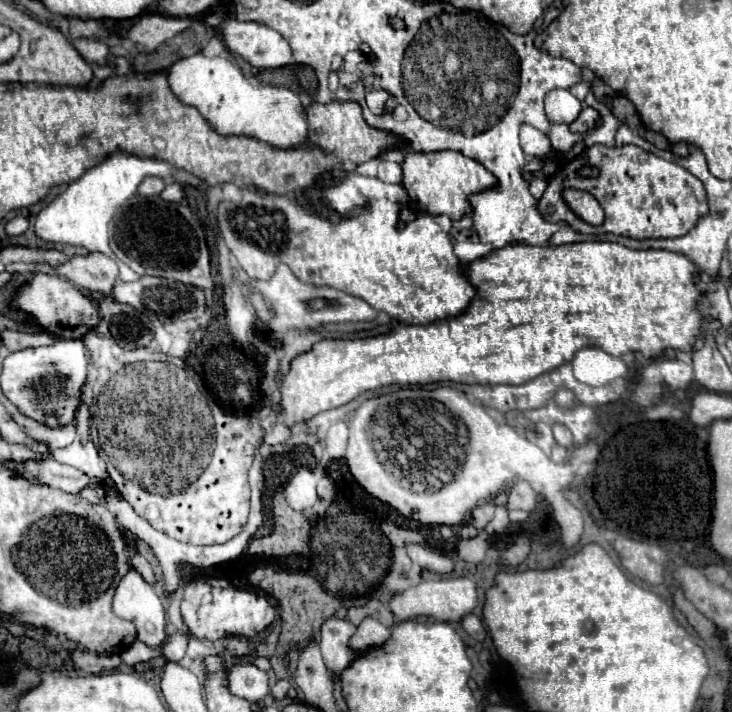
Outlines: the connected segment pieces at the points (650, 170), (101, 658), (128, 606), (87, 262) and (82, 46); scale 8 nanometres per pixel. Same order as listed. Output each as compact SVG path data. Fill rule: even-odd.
M596 144L586 148L576 160L572 160L566 168L562 168L556 176L550 178L544 196L540 198L540 212L548 220L564 220L574 230L584 234L602 234L612 232L630 238L676 238L690 232L696 222L708 214L706 190L704 184L692 176L686 168L668 162L656 154L648 154L646 162L640 160L642 148L638 146L614 146L608 148L604 144ZM582 166L592 166L600 170L598 178L584 178L578 174ZM566 188L576 188L584 192L592 192L604 208L606 220L602 226L590 226L582 218L578 218L562 198ZM548 206L554 208L554 214L548 214Z
M70 650L70 658L80 670L88 674L100 674L104 668L112 670L120 664L120 656L104 656L104 654L92 654L82 650Z
M130 570L114 596L114 614L136 626L138 640L158 648L166 638L166 610L150 584L136 570Z
M88 252L84 256L72 256L66 264L56 268L56 272L68 278L76 288L88 292L110 294L112 284L118 278L116 262L102 252Z
M80 38L80 42L72 42L74 48L80 52L80 56L86 62L96 62L96 64L104 64L110 56L110 50L104 42L100 40L90 40L90 38Z

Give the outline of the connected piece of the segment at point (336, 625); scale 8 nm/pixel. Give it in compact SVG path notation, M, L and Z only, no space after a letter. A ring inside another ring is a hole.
M330 618L324 622L322 626L322 634L320 634L320 650L328 668L328 674L340 676L350 664L352 660L356 660L360 656L360 652L350 648L350 638L354 636L356 626L350 620L342 620L342 618Z

